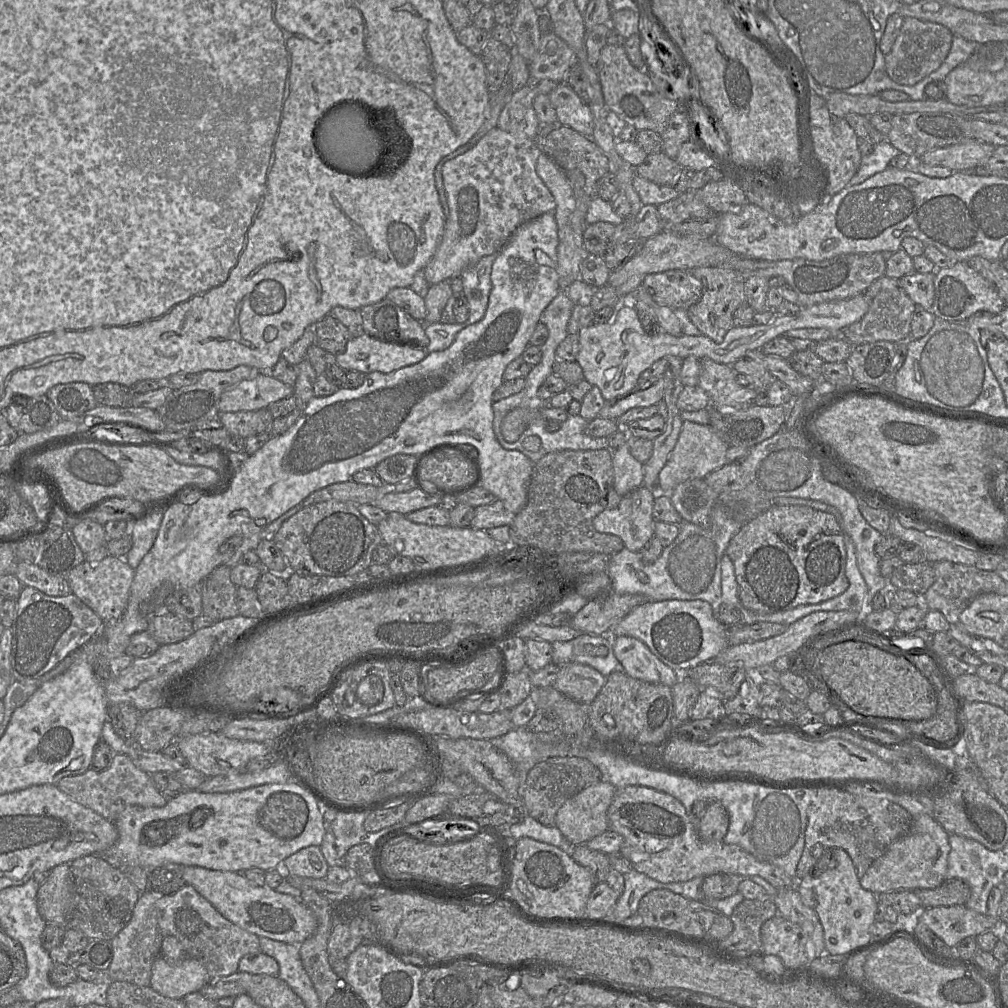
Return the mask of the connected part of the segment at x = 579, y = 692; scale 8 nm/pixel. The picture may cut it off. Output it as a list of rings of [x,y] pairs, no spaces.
[[[567,663],[560,670],[553,687],[565,696],[591,704],[606,682],[606,677],[588,665]]]

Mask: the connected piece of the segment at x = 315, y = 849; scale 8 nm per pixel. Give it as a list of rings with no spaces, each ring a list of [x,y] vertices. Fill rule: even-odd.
[[[308,846],[284,859],[290,875],[314,879],[326,877],[329,868],[319,846]]]

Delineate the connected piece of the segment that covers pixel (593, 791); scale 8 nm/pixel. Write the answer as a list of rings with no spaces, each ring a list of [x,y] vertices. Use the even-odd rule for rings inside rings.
[[[599,781],[569,798],[557,811],[555,826],[574,845],[586,844],[589,840],[608,830],[607,811],[617,788],[607,781]]]

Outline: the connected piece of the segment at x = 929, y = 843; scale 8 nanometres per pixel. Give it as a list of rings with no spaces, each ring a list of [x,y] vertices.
[[[929,814],[914,817],[907,834],[896,840],[888,850],[868,868],[860,884],[874,894],[897,890],[933,889],[941,885],[947,875],[951,847],[947,831]]]

